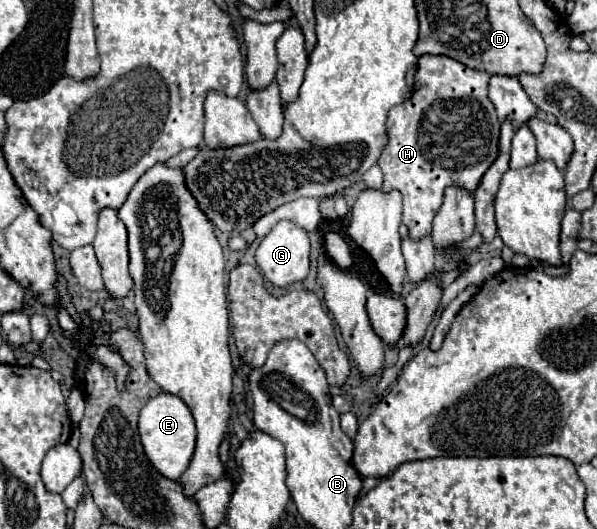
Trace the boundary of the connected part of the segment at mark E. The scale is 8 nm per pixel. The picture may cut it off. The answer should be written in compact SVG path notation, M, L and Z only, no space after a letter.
M161 391L157 397L153 397L139 413L139 435L143 449L149 457L149 461L155 465L159 473L165 477L177 481L185 469L189 467L189 461L195 451L195 419L185 405L185 401L177 395Z

